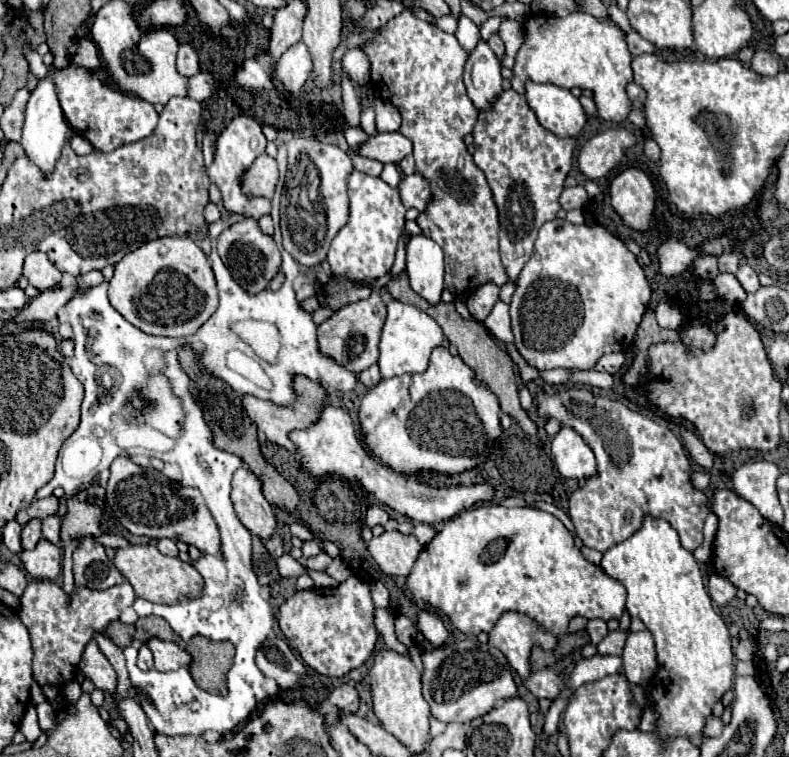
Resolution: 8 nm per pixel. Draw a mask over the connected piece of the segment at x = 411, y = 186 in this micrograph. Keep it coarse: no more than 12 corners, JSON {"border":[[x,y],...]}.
{"border":[[419,173],[403,177],[401,201],[407,209],[425,211],[429,183]]}

